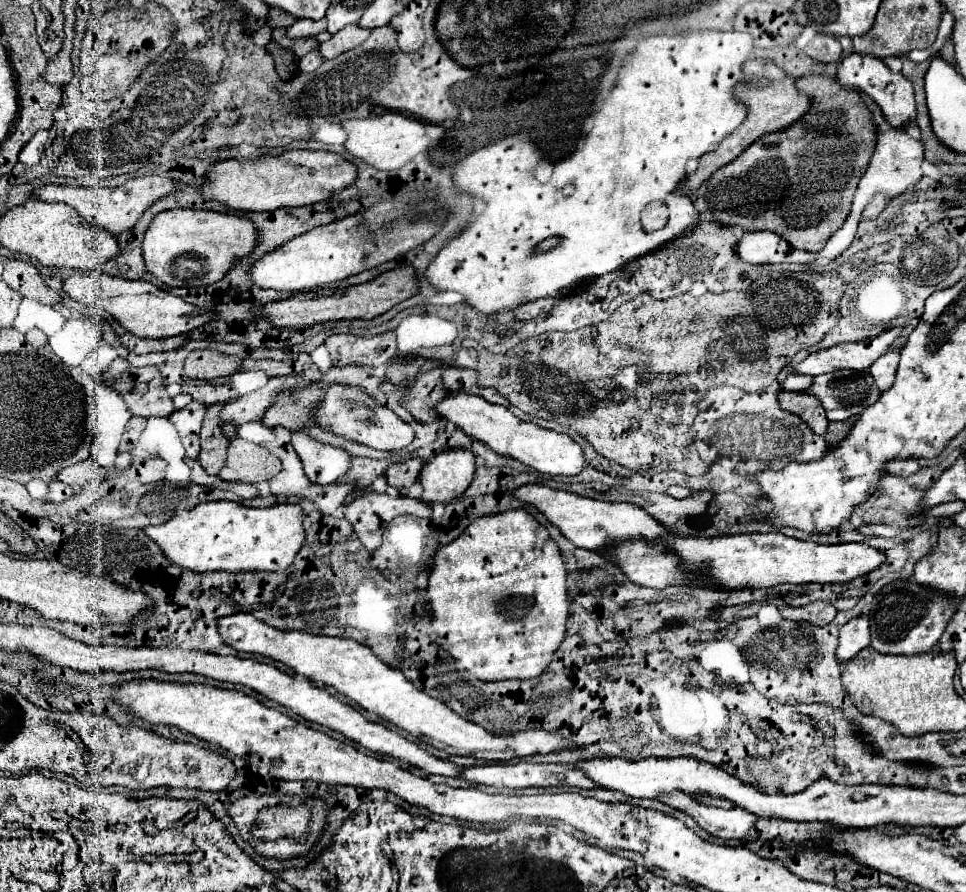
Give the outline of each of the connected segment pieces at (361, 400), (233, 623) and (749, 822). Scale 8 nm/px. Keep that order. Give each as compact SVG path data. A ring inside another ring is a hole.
M331 385L327 389L325 399L319 403L315 417L323 429L331 429L337 435L345 435L347 439L353 439L361 445L381 449L381 451L403 449L415 439L415 431L411 425L407 425L403 419L399 419L387 407L379 407L373 397L369 397L365 391L361 391L357 387Z
M237 613L231 617L219 619L219 633L223 641L245 653L257 653L271 657L289 665L295 673L307 677L309 681L331 685L337 691L345 693L349 699L359 703L369 713L377 713L401 729L413 733L421 743L443 749L451 755L465 755L487 761L509 761L515 757L527 757L535 753L553 753L563 749L581 749L577 743L569 743L565 737L555 735L545 729L525 729L513 735L493 735L487 733L481 725L473 725L471 721L453 713L443 701L429 697L421 689L417 689L399 669L383 665L381 659L373 655L373 651L353 639L343 637L323 637L299 631L279 631L275 627L265 625L255 619L251 613Z
M673 791L673 793L661 793L659 797L661 803L685 811L695 819L695 823L705 829L709 835L719 837L719 839L743 839L751 827L755 827L757 815L735 807L735 809L717 809L717 807L707 807L699 803L695 797L689 797L689 793Z

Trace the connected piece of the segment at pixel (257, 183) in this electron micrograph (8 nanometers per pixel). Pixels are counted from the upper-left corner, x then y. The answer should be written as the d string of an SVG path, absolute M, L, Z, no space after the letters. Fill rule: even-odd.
M287 151L279 157L263 157L257 161L219 161L207 175L203 185L205 199L217 199L229 209L273 211L279 207L301 207L327 201L341 189L353 185L357 167L337 153L329 151Z

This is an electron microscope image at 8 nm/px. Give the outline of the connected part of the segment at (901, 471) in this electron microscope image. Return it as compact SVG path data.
M917 459L889 461L889 463L887 463L887 471L889 471L891 475L897 475L897 477L911 477L913 473L919 471L919 463L917 463Z

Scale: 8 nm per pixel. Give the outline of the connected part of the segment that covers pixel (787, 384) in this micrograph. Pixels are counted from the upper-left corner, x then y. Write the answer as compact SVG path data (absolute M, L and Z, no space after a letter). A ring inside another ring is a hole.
M787 375L783 381L781 381L781 387L785 389L785 391L803 391L803 389L807 389L809 385L811 385L811 381L813 381L813 377L807 377L807 375Z

